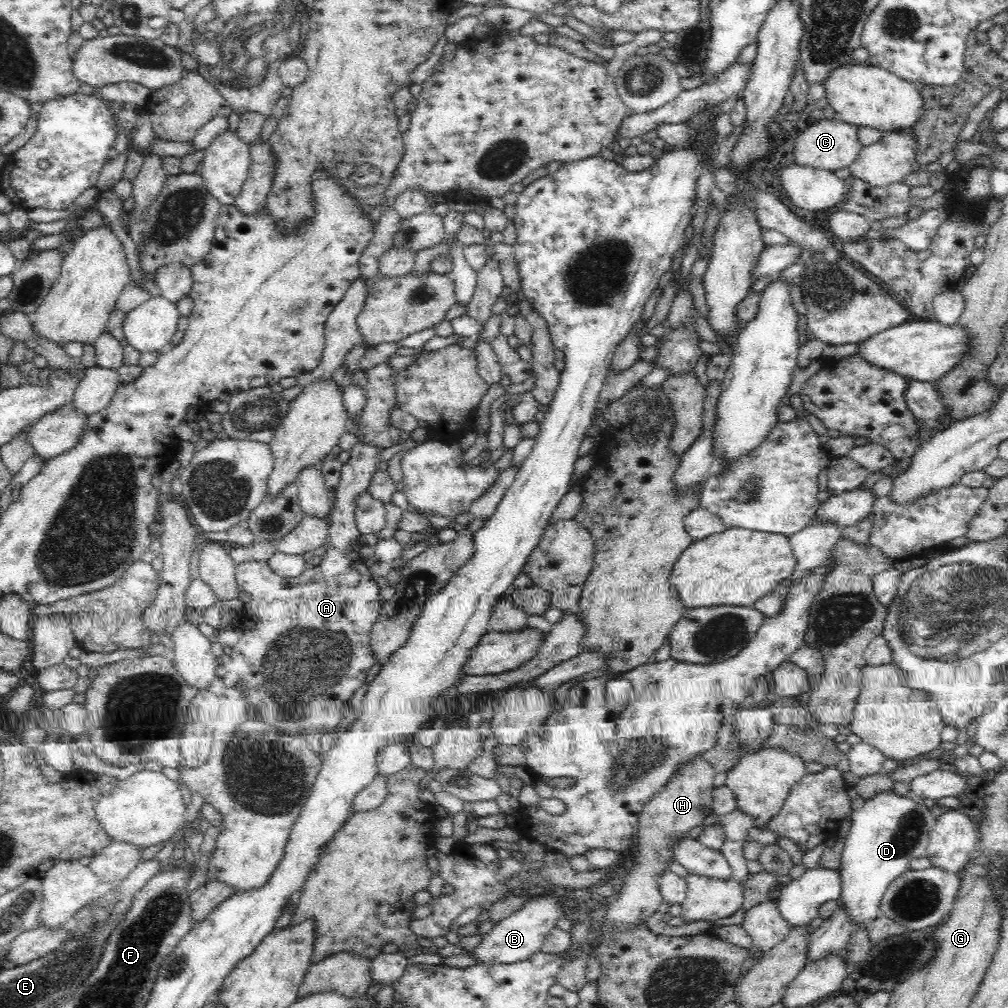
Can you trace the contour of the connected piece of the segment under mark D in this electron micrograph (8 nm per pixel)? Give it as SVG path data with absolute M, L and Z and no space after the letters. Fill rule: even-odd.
M882 791L867 798L861 808L853 811L846 822L844 836L845 845L842 851L840 871L841 898L840 906L848 911L848 915L860 923L871 923L880 913L880 900L884 897L891 882L906 871L906 866L914 858L926 857L930 831L935 824L936 817L930 813L930 807L925 805L920 798L900 795L896 791Z

